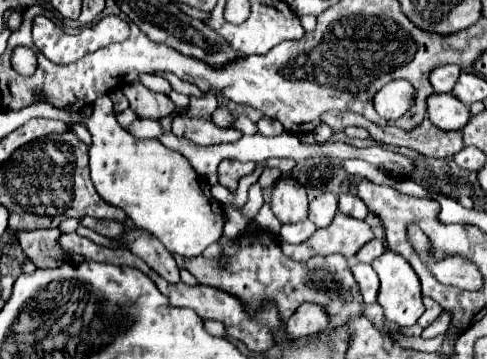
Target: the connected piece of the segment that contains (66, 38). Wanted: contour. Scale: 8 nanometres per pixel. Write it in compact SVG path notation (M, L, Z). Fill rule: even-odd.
M35 16L33 20L33 44L37 46L39 52L45 54L45 58L49 58L51 62L63 62L63 64L71 64L77 62L79 58L83 58L85 54L91 54L99 48L105 48L113 42L123 42L129 36L129 26L127 22L123 22L119 16L105 16L101 22L87 26L81 30L81 34L71 36L67 34L63 28L59 28L53 20L49 20L47 16Z

